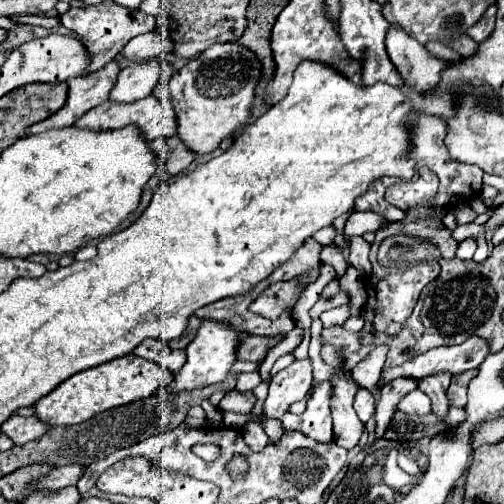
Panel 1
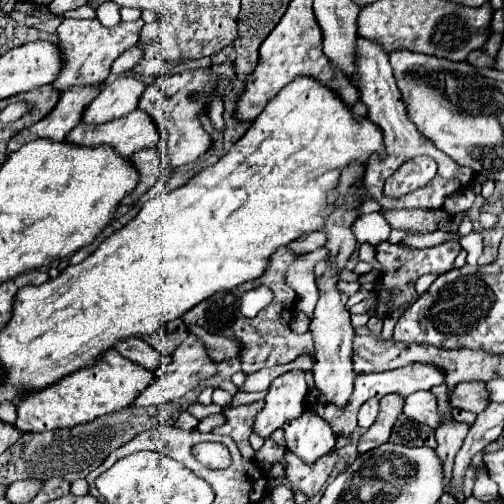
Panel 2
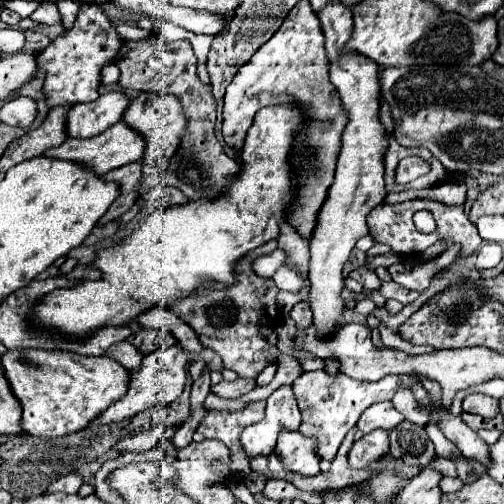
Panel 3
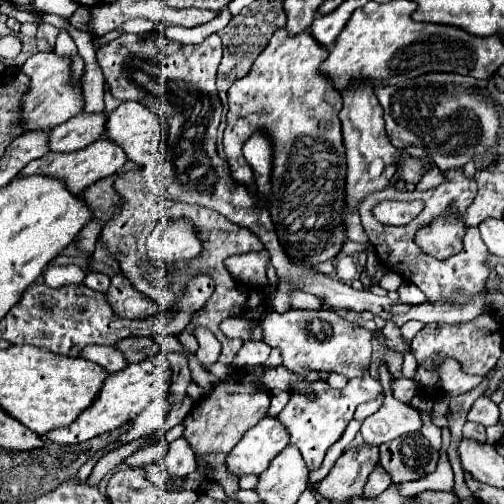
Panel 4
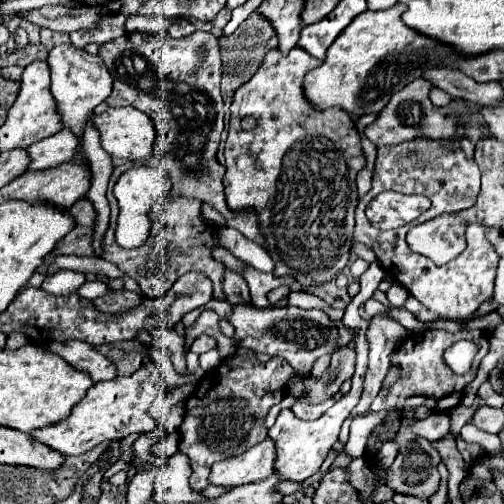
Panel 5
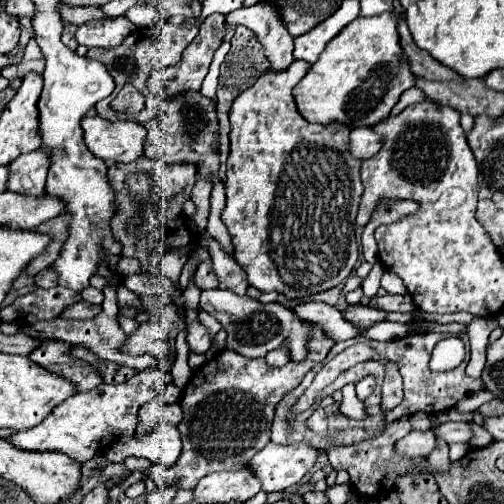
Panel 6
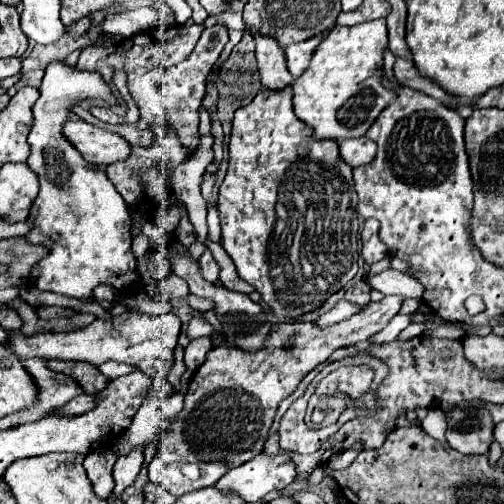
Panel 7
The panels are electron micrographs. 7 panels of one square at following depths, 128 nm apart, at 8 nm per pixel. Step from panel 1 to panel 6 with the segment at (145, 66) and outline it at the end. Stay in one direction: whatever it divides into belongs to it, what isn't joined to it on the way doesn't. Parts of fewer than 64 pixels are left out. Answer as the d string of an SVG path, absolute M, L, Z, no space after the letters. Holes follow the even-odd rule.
M38 148L34 152L28 152L24 156L18 156L8 166L10 176L6 190L26 196L40 196L44 192L46 174L48 174L48 156L44 156L44 150Z

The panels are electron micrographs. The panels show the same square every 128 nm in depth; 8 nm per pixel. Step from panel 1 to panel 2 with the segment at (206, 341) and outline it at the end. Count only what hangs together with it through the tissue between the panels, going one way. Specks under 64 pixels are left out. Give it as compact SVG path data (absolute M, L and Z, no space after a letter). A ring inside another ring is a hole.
M188 336L180 346L176 346L176 350L168 356L168 362L164 366L160 366L154 372L154 380L148 384L148 388L144 388L136 400L130 406L158 406L158 404L166 404L172 400L182 398L186 392L190 392L194 386L198 386L200 382L210 380L212 376L216 376L216 362L212 362L206 354L204 344L196 338L196 336Z

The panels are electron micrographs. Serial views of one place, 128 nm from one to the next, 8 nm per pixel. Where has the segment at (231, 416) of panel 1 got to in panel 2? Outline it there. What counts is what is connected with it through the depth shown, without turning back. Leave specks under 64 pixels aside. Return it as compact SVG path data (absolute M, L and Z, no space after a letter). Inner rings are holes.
M194 402L194 404L190 404L190 406L188 406L188 412L190 412L194 418L198 418L198 420L204 420L206 416L212 416L212 414L218 414L218 412L222 412L222 408L216 404L204 406L204 404L200 404L200 402Z

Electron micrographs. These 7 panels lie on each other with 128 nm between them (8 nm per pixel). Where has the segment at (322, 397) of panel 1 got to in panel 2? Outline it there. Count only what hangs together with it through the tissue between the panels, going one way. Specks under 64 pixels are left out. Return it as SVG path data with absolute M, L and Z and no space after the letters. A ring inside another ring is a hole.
M304 412L300 418L284 422L282 430L286 450L296 454L304 464L318 462L336 444L328 424L324 424L324 420L320 420L314 412Z

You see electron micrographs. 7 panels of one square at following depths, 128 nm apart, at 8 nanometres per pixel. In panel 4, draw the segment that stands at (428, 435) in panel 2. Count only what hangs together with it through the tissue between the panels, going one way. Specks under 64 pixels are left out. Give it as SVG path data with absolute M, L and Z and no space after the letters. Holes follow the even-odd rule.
M414 432L380 446L380 464L394 484L420 480L436 470L438 452L428 444L420 432Z

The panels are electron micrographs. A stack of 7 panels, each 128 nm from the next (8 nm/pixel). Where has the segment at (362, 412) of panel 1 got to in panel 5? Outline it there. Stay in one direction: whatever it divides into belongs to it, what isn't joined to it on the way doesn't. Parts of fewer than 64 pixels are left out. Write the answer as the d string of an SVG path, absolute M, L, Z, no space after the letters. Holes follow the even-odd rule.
M442 412L430 414L428 418L414 422L412 432L430 440L430 442L440 440L450 432L450 418L448 418L448 414L442 414Z

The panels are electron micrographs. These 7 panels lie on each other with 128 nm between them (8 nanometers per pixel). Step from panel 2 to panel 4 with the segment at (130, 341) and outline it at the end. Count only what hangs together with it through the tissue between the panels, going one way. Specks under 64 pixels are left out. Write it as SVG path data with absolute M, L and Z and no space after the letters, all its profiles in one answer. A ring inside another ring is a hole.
M86 346L80 352L80 358L92 360L94 364L102 366L108 374L114 374L126 368L124 356L120 356L120 350L114 346Z

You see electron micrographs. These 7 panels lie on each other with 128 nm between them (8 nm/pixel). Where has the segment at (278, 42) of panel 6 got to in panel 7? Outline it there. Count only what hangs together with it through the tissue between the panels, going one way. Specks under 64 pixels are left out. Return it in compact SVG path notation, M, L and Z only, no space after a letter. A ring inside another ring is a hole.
M254 36L254 40L262 86L268 90L284 90L286 86L292 86L294 78L284 64L284 50L276 44L276 40L264 40L264 36Z

